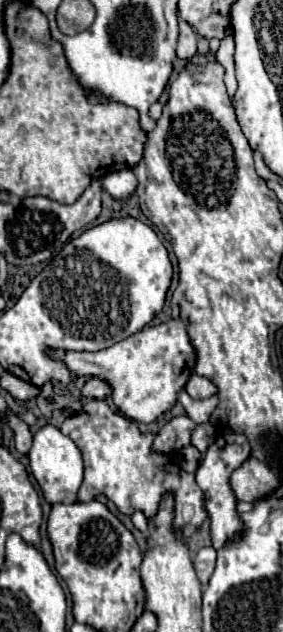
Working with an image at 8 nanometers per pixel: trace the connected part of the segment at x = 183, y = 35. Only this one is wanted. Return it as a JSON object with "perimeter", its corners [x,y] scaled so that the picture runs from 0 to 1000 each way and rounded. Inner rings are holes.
{"perimeter":[[[636,33],[636,62],[629,62],[629,90],[643,97],[671,97],[693,87],[693,68],[700,68],[700,55],[686,52],[686,46],[657,36]]]}

